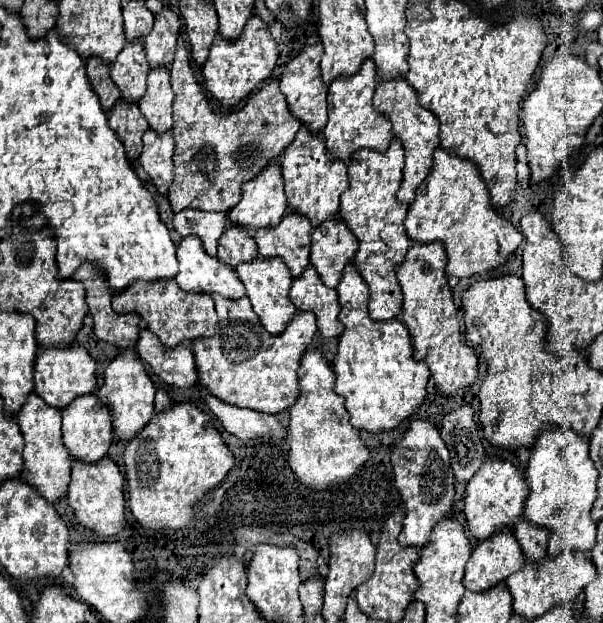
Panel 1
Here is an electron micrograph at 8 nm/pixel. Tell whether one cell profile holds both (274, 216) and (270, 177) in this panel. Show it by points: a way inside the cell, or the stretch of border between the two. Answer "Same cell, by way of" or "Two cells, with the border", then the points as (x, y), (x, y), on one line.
Same cell, by way of (280, 185)

